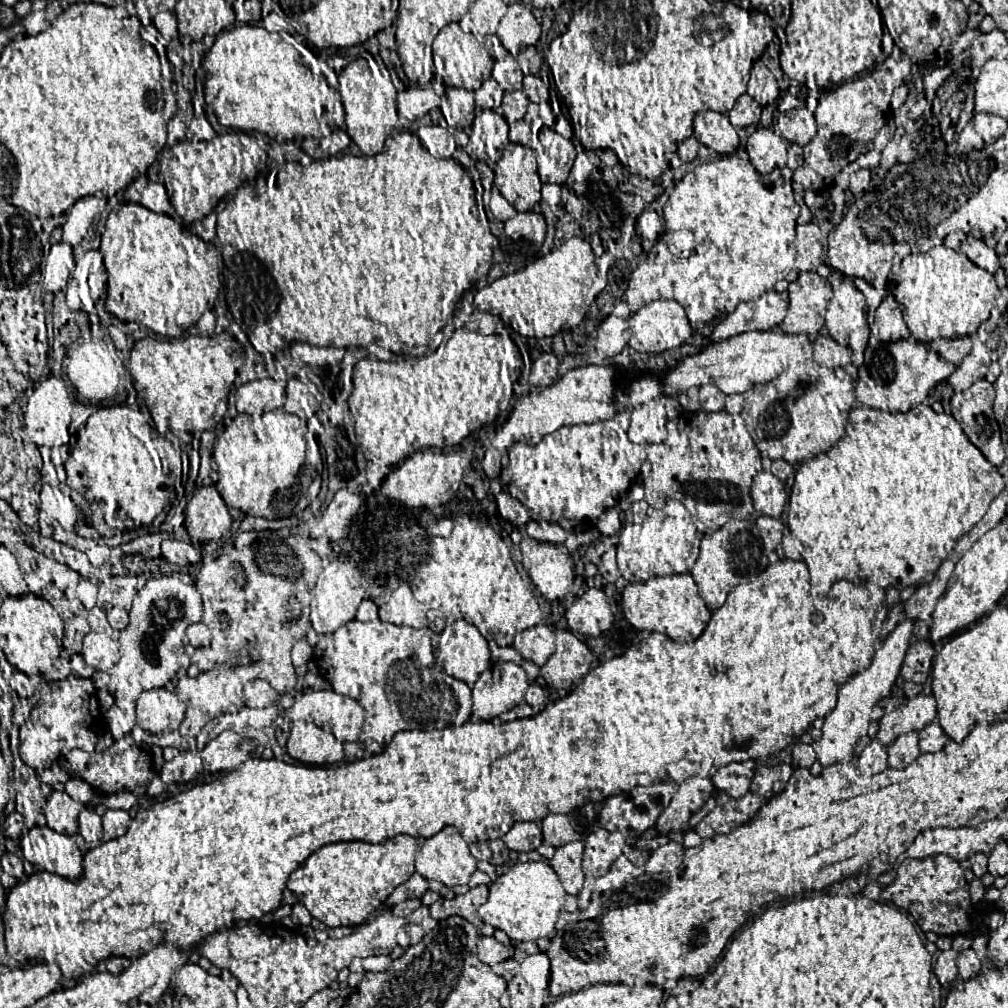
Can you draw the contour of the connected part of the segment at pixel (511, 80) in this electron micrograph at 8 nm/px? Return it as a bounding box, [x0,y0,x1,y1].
[492,55,524,91]

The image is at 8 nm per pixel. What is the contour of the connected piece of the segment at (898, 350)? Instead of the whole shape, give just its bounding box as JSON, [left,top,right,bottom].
[854,335,952,411]

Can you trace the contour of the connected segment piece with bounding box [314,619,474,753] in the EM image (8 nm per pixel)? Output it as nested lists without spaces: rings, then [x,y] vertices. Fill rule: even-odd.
[[[352,619],[344,623],[334,633],[322,635],[314,645],[314,655],[326,665],[328,681],[336,693],[348,695],[364,707],[364,725],[360,731],[360,741],[370,753],[384,751],[392,737],[404,729],[442,729],[452,725],[462,725],[474,717],[470,685],[444,673],[436,659],[438,633],[428,625],[424,627],[404,627],[392,623],[380,623],[378,619],[360,621]]]

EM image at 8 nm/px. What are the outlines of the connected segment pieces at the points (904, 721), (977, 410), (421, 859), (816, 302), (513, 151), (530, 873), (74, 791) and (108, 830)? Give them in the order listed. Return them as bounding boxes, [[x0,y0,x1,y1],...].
[[878,695,936,745],[950,379,1004,465],[416,827,478,887],[784,271,830,336],[496,145,540,211],[480,861,566,941],[66,779,92,803],[104,809,132,841]]

